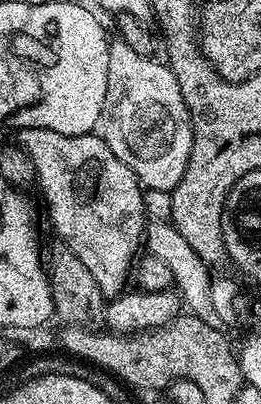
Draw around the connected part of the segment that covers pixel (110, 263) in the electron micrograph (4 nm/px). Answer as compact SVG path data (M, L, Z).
M24 127L18 135L18 146L26 151L35 166L37 187L43 190L47 215L59 234L56 236L68 249L77 253L77 261L81 261L81 265L85 265L85 269L93 273L93 281L97 281L103 296L124 294L128 286L127 279L129 283L133 275L133 264L145 243L145 224L149 218L143 204L143 184L135 176L133 169L129 169L129 165L125 165L125 161L121 161L121 157L117 157L113 149L109 149L102 134L66 135L53 133L53 129Z

